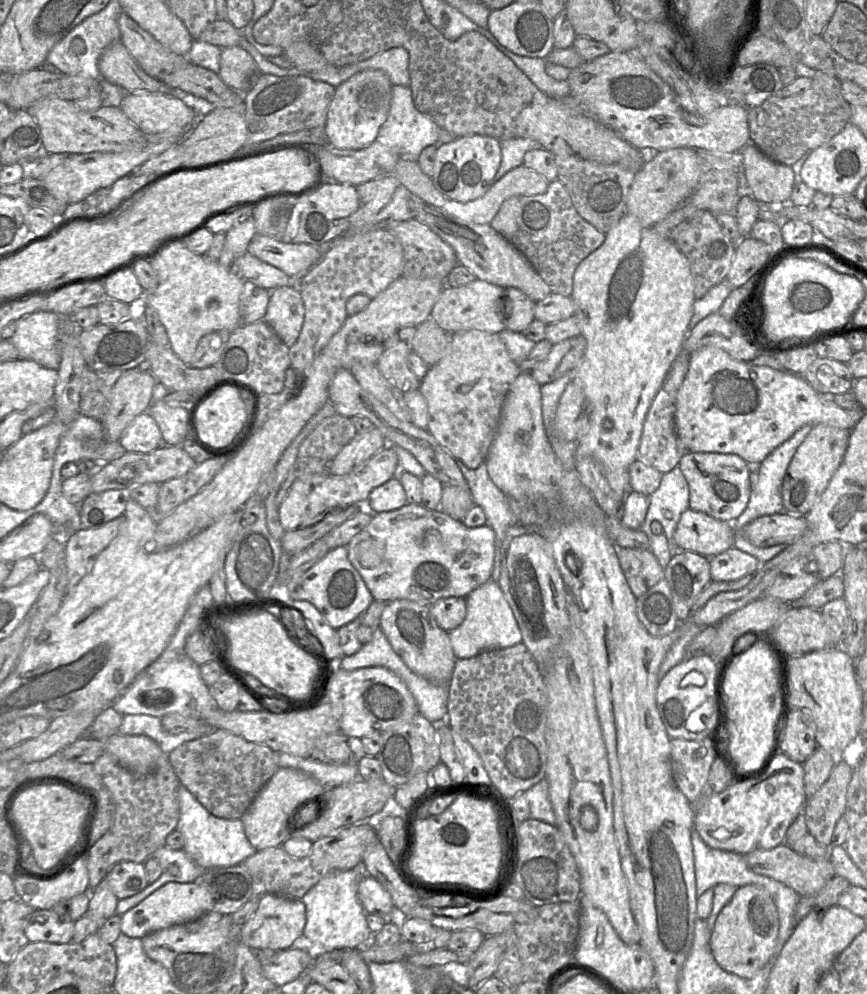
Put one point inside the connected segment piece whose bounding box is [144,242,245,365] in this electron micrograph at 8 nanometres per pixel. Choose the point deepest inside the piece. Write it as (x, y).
(195, 296)

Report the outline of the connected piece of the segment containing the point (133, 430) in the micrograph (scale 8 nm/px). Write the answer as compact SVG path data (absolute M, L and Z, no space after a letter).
M148 411L130 423L119 441L125 451L135 453L149 453L164 445L160 428Z

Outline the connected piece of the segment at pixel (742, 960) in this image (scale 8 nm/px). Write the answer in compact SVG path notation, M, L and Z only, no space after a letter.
M749 884L738 887L731 900L719 912L712 928L710 949L722 969L743 978L752 978L773 955L778 932L778 911L770 893L760 886Z

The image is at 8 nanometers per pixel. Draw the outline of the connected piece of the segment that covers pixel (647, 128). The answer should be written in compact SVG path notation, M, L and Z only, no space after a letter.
M635 49L629 51L610 51L591 61L570 70L566 80L569 94L584 103L594 117L615 130L621 137L637 149L651 148L664 151L673 148L688 147L706 149L723 153L740 152L750 142L748 108L740 105L720 106L705 117L703 126L692 126L682 117L684 111L676 102L671 88L655 74Z

